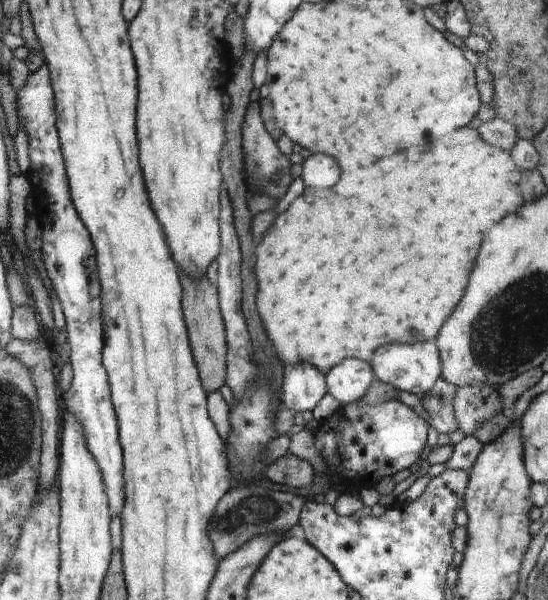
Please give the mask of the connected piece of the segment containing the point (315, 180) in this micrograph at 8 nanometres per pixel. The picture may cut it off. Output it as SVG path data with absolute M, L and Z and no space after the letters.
M323 153L311 154L302 163L302 173L305 187L333 187L339 181L339 163Z

